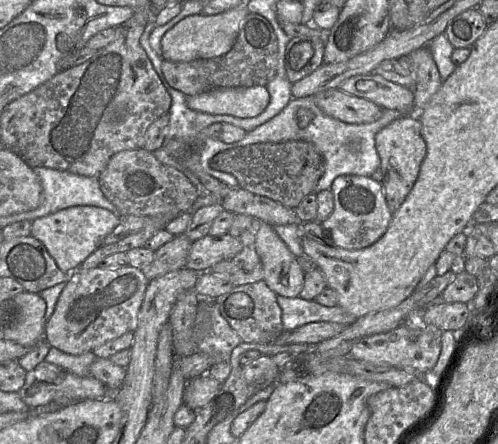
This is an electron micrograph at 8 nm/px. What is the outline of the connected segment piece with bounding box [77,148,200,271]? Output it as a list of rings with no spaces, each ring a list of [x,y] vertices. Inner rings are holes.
[[[144,148],[124,150],[116,153],[109,160],[104,171],[98,176],[100,189],[104,196],[119,210],[122,216],[133,215],[154,217],[153,221],[139,232],[127,236],[118,242],[102,245],[88,256],[77,271],[95,268],[109,255],[126,253],[131,249],[143,247],[159,230],[165,229],[173,218],[183,212],[192,211],[200,196],[200,190],[186,176],[173,167],[164,165],[153,154]]]

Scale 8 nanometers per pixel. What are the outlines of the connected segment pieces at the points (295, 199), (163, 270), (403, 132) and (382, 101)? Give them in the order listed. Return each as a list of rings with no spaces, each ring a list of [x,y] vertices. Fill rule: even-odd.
[[[301,140],[279,143],[261,142],[233,145],[213,158],[213,169],[229,173],[238,181],[238,187],[253,194],[270,198],[285,207],[295,209],[304,197],[313,193],[325,171],[322,154],[313,144]]]
[[[186,235],[175,236],[154,252],[154,260],[151,265],[141,271],[150,281],[185,267],[191,245],[192,241]]]
[[[403,115],[390,122],[376,134],[375,147],[381,160],[385,199],[389,209],[394,213],[413,188],[426,155],[426,143],[421,134],[418,115]]]
[[[374,72],[352,76],[344,80],[339,89],[369,100],[382,109],[393,109],[405,114],[410,114],[414,109],[414,95],[411,89],[388,81]]]

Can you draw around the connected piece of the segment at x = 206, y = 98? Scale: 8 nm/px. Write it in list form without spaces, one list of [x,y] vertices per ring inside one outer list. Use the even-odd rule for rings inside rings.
[[[266,86],[221,88],[186,97],[188,107],[194,111],[240,118],[260,115],[270,101]]]

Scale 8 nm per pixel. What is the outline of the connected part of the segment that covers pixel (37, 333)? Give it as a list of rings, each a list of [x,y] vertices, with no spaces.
[[[22,292],[13,298],[15,319],[3,328],[1,338],[34,347],[44,340],[46,302],[39,293]]]

